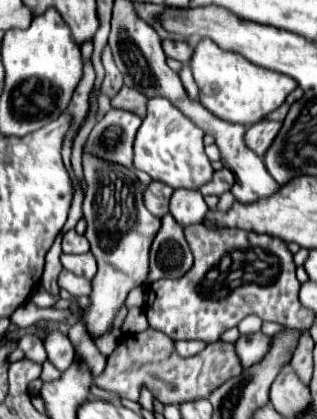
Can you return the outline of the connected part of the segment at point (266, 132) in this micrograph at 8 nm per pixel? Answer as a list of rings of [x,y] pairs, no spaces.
[[[265,121],[265,123],[251,125],[245,133],[245,145],[253,153],[263,157],[265,149],[269,149],[269,143],[273,143],[273,137],[277,137],[279,129],[281,129],[281,123],[275,123],[275,121]]]

